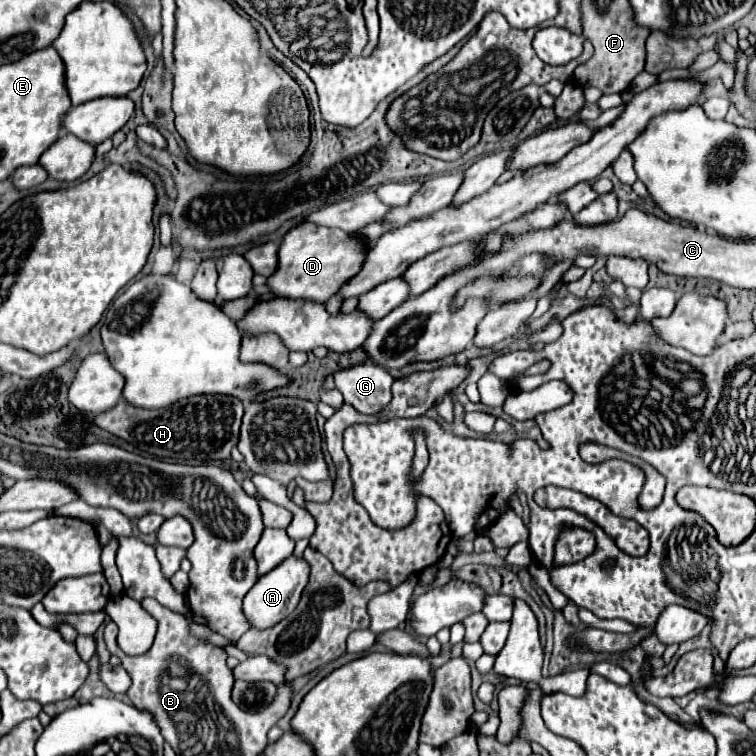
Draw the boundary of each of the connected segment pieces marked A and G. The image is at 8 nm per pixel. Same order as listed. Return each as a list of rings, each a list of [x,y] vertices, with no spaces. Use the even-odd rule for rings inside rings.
[[[296,556],[286,558],[274,570],[264,574],[244,598],[244,614],[250,618],[250,624],[262,630],[274,626],[276,622],[284,620],[288,614],[292,614],[292,610],[298,606],[304,586],[308,584],[308,578],[310,578],[310,564],[304,558],[296,558]]]
[[[358,364],[334,374],[344,402],[362,414],[378,414],[392,400],[394,378],[374,364]]]

